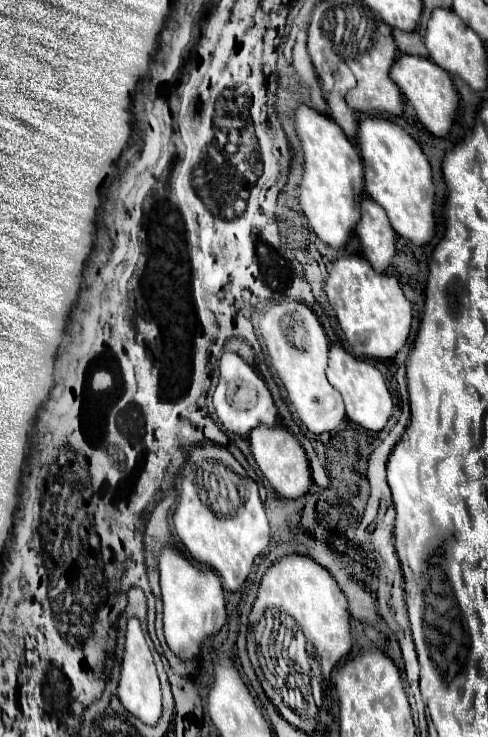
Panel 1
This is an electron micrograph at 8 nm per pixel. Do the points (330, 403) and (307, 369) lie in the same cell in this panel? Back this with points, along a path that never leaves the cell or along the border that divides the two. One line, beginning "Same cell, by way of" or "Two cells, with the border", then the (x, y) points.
Same cell, by way of (312, 387)

